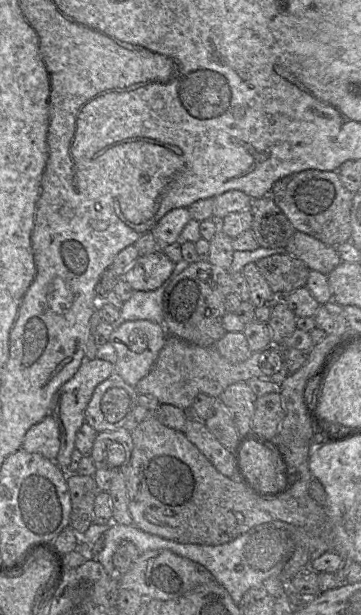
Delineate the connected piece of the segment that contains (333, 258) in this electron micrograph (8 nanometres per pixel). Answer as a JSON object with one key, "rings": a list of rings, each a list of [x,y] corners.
{"rings":[[[296,230],[286,245],[286,252],[304,261],[310,270],[328,275],[342,260],[335,246]]]}

